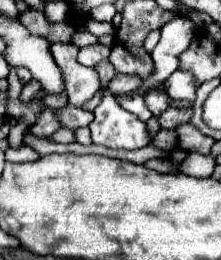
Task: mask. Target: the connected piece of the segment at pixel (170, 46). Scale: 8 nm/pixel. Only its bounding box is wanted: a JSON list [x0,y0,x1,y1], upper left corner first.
[143,17,198,92]

